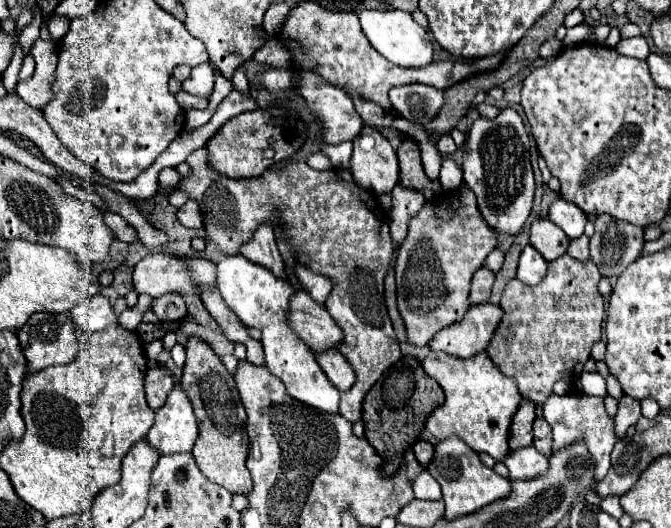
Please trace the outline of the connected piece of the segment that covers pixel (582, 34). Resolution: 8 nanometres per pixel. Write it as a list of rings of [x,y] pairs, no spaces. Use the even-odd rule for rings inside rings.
[[[580,22],[574,28],[568,28],[568,34],[564,38],[564,46],[576,46],[580,42],[584,42],[590,36],[592,30],[588,30],[588,22]]]

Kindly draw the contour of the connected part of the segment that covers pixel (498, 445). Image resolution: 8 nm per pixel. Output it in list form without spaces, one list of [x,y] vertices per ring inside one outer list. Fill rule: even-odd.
[[[430,352],[424,360],[422,360],[422,368],[424,372],[428,372],[430,378],[434,378],[444,394],[446,400],[440,408],[436,408],[426,422],[426,430],[438,440],[446,440],[450,436],[458,436],[460,440],[464,440],[474,452],[486,452],[490,454],[494,460],[504,460],[504,456],[508,454],[508,430],[510,430],[510,422],[512,416],[518,412],[520,406],[520,394],[516,388],[516,382],[508,376],[504,376],[488,358],[486,352],[480,352],[476,356],[470,358],[456,358],[456,356],[448,356],[444,352]]]

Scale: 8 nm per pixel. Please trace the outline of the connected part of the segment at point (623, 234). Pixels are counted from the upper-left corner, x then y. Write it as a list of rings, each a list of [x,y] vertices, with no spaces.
[[[600,214],[594,226],[596,234],[590,238],[592,262],[596,262],[602,276],[622,274],[640,256],[644,230],[608,214]]]

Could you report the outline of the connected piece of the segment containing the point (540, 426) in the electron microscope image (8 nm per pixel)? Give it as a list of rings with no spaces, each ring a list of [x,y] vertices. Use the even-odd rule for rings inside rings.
[[[544,418],[534,420],[534,446],[546,458],[552,454],[552,430]]]

